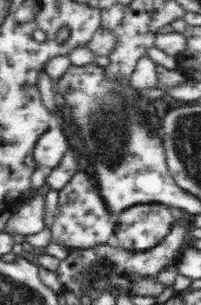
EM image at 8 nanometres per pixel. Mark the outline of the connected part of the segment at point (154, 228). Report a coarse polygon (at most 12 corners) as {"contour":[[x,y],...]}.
{"contour":[[160,202],[116,215],[122,248],[143,252],[161,243],[178,213]]}

